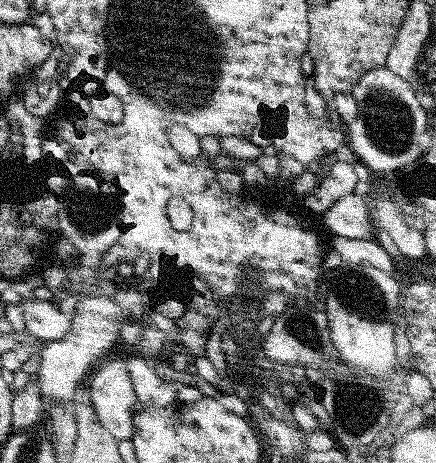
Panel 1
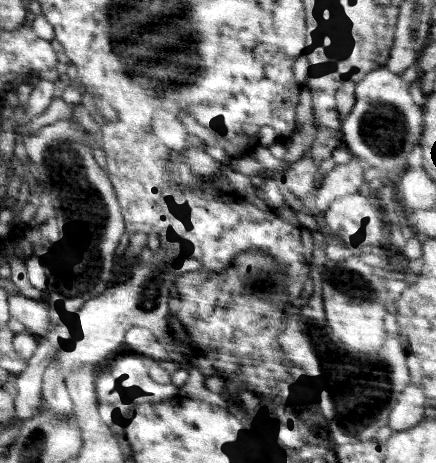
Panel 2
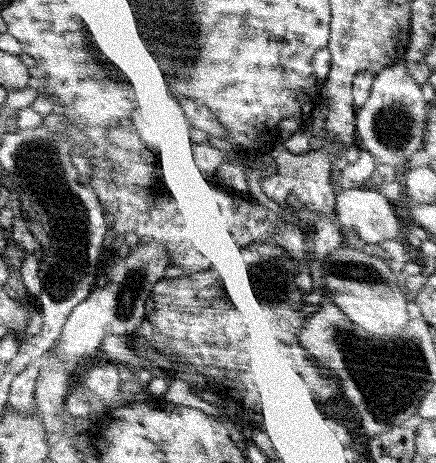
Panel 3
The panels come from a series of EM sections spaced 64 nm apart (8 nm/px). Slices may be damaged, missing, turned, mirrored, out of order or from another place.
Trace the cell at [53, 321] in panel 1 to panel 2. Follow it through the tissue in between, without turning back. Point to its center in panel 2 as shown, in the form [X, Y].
[35, 316]

